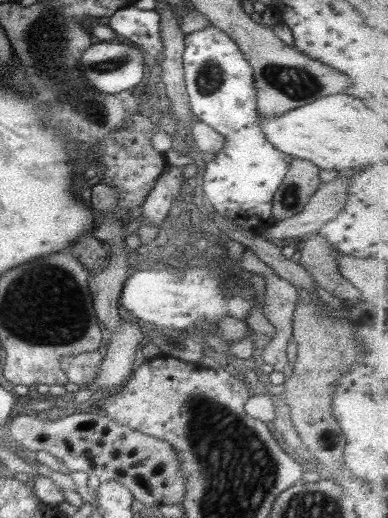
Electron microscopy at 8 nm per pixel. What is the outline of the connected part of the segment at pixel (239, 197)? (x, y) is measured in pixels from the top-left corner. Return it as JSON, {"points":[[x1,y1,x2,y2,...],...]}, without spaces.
{"points":[[209,24,203,29,185,35,184,52,182,53,182,70,184,73,185,91,193,117,208,125,224,139,224,145,217,154,208,158,202,176,202,191,211,203,214,211,221,217,233,219,236,225,249,232,265,229,272,222,271,202,283,179,291,157,273,149,262,132,260,115,256,110,256,89,254,88,253,70,243,57,243,52,233,40,217,26]]}

